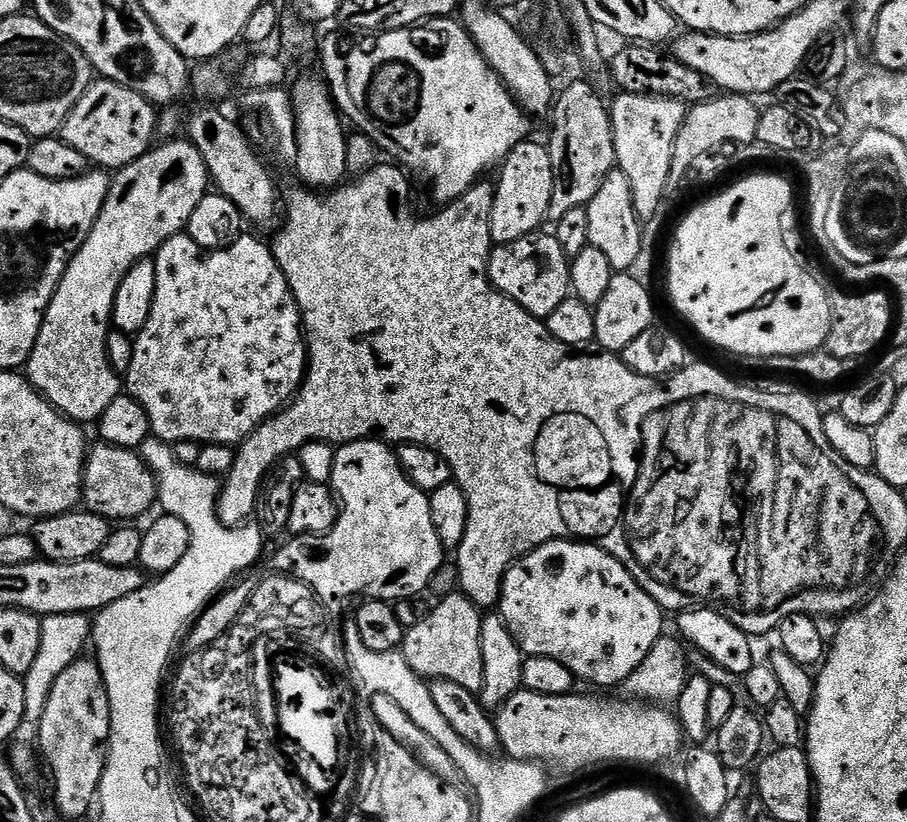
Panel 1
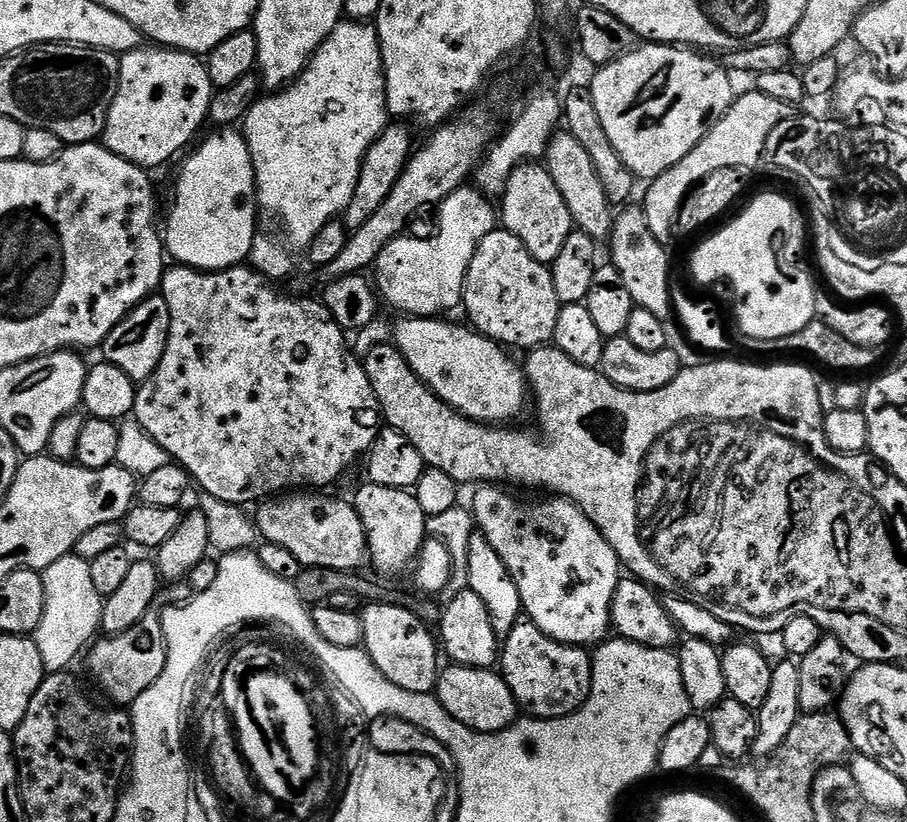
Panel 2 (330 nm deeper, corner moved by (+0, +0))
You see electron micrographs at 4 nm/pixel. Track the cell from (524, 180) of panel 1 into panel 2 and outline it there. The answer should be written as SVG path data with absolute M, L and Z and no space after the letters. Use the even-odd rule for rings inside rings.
M525 162L512 171L498 204L498 216L501 221L504 219L503 231L514 234L539 264L549 266L556 261L566 238L574 230L572 215L566 210L558 186L554 186L554 178L550 178L540 162Z

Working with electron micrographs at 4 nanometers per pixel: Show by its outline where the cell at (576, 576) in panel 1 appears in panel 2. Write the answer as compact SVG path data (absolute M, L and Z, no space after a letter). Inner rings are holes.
M480 486L472 496L470 511L475 527L484 535L486 542L494 546L498 558L506 562L514 586L522 598L523 615L550 638L563 644L596 646L609 639L612 622L612 599L622 579L622 565L614 550L606 542L596 526L586 518L578 505L563 498L544 498L541 504L527 504L515 500L500 486Z

